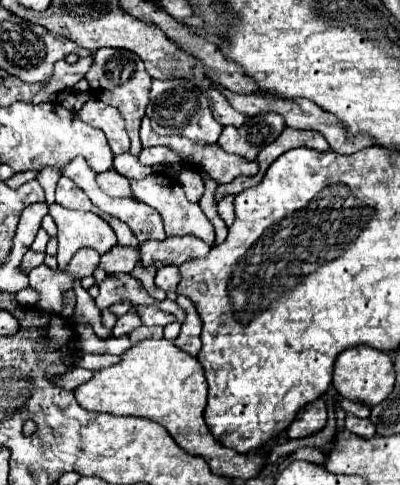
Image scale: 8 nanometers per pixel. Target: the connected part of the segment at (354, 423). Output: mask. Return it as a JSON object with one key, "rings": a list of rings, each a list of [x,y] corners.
{"rings":[[[352,414],[346,416],[346,430],[350,430],[352,434],[356,434],[360,438],[374,438],[374,434],[376,434],[376,430],[368,418],[356,418]]]}

